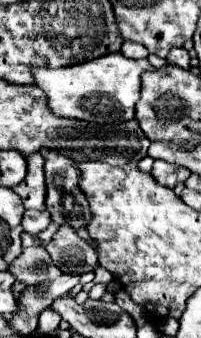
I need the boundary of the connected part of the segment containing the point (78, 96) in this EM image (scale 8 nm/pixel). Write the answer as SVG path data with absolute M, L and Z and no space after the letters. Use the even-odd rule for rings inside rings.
M114 52L68 68L34 68L32 74L36 86L46 92L48 106L56 116L114 124L134 118L134 106L140 100L140 76L150 70L154 68L148 60L130 60L122 52Z

